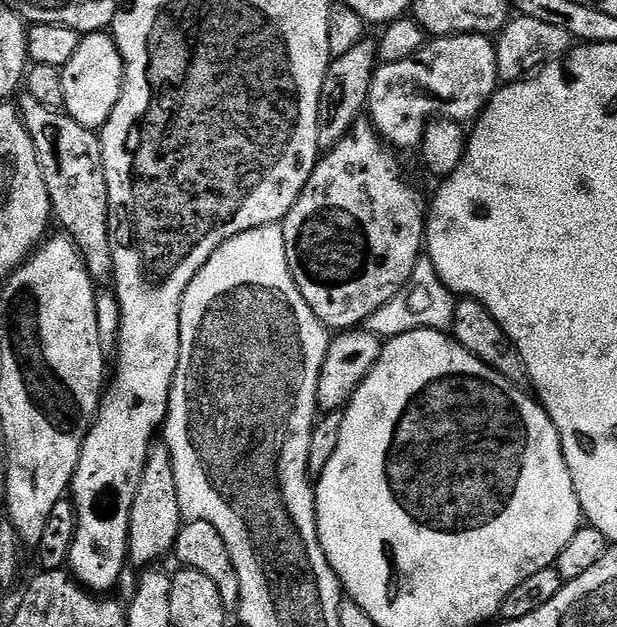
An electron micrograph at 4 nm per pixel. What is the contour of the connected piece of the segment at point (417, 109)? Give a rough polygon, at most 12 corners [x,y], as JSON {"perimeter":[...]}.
{"perimeter":[[435,37],[378,64],[367,117],[394,150],[430,121],[476,122],[498,88],[497,46]]}

